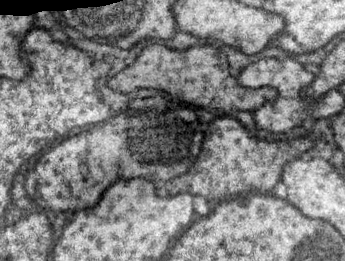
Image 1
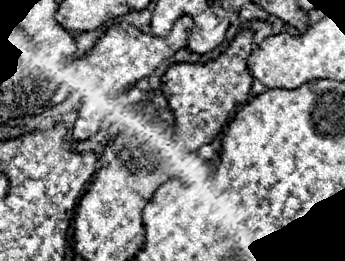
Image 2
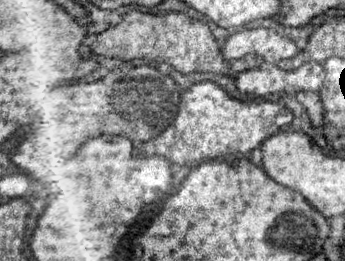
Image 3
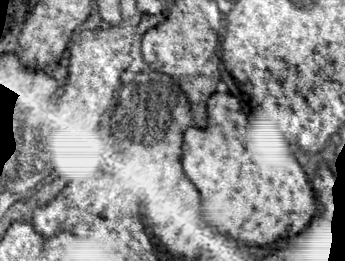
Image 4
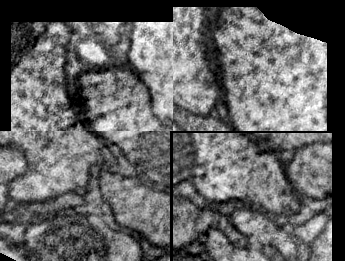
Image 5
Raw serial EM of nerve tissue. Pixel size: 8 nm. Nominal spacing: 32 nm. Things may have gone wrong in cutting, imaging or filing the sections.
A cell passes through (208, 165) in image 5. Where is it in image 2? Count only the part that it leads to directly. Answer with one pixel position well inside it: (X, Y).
(203, 98)

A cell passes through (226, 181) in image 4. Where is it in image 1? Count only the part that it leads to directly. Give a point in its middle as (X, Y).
(105, 256)

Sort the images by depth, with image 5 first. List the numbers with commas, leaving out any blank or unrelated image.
5, 3, 4, 2, 1

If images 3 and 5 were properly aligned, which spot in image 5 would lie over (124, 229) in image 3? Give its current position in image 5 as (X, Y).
(196, 34)

